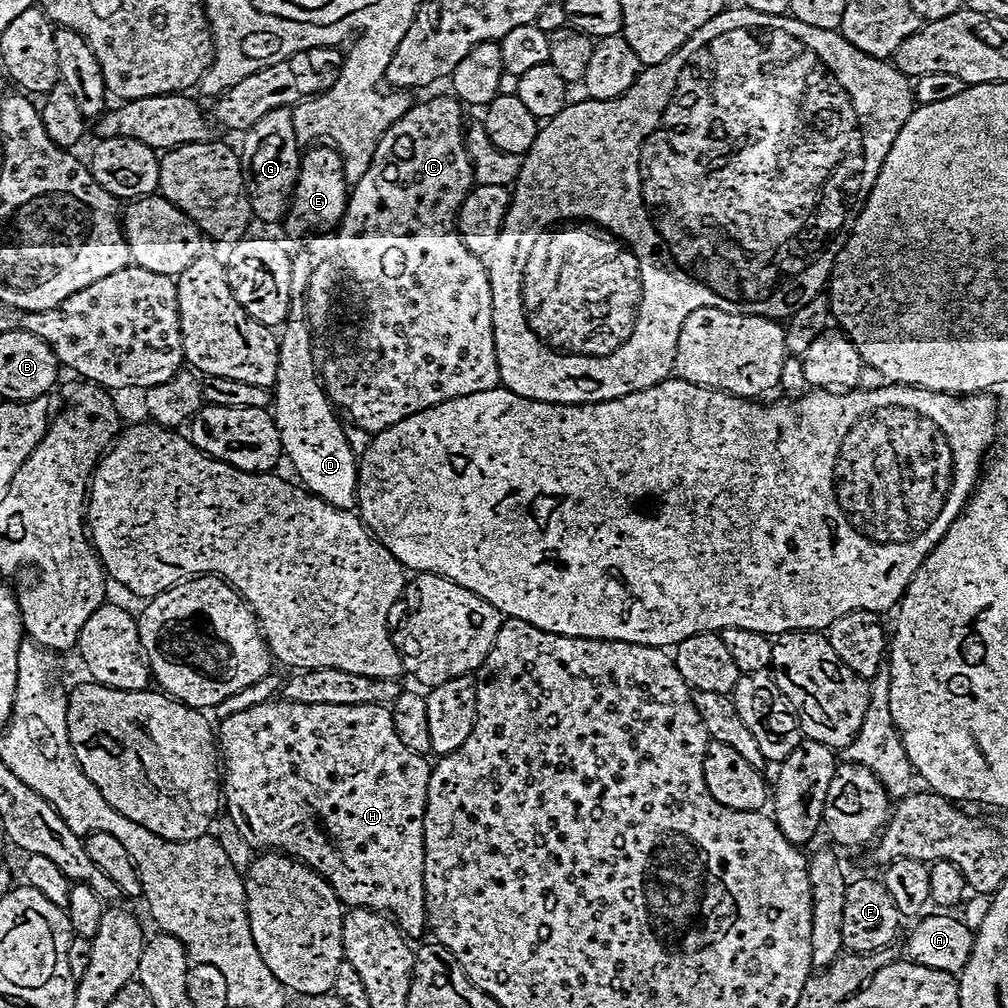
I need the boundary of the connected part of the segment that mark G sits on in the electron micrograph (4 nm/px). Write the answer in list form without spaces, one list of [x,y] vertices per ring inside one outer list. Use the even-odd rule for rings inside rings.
[[[275,108],[268,114],[262,114],[254,126],[243,133],[241,144],[238,144],[240,169],[244,171],[244,188],[248,192],[248,201],[252,215],[257,221],[265,220],[272,224],[283,221],[292,198],[292,187],[296,184],[300,157],[301,141],[296,139],[292,108]]]

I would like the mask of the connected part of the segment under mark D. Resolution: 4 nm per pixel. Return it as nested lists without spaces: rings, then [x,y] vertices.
[[[292,256],[292,305],[288,311],[288,319],[278,332],[278,374],[276,383],[270,389],[270,411],[272,421],[278,426],[283,459],[292,463],[297,476],[295,479],[318,498],[330,502],[330,506],[352,510],[357,507],[356,479],[360,477],[358,452],[352,449],[352,444],[340,425],[341,417],[329,400],[318,375],[318,360],[316,364],[316,352],[312,349],[314,332],[309,325],[305,308],[307,284],[310,282],[313,265],[313,261],[308,261],[304,256]]]

